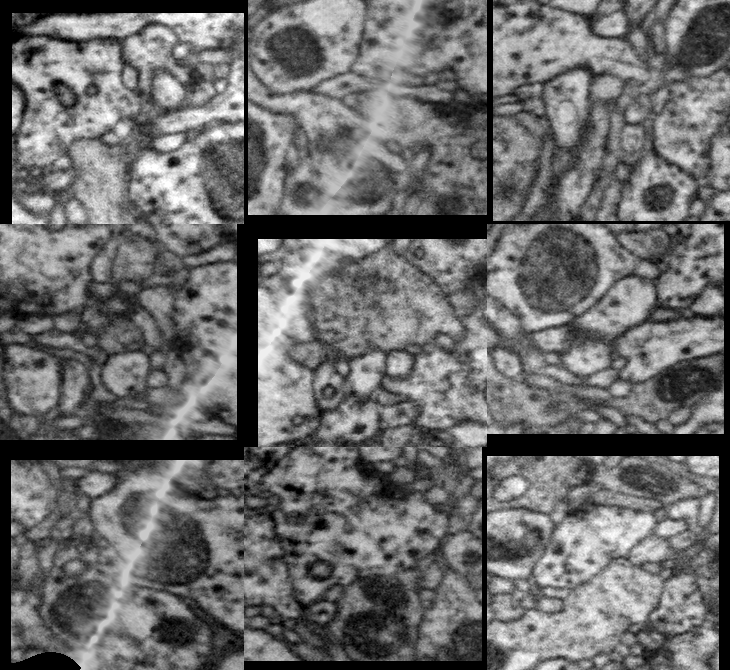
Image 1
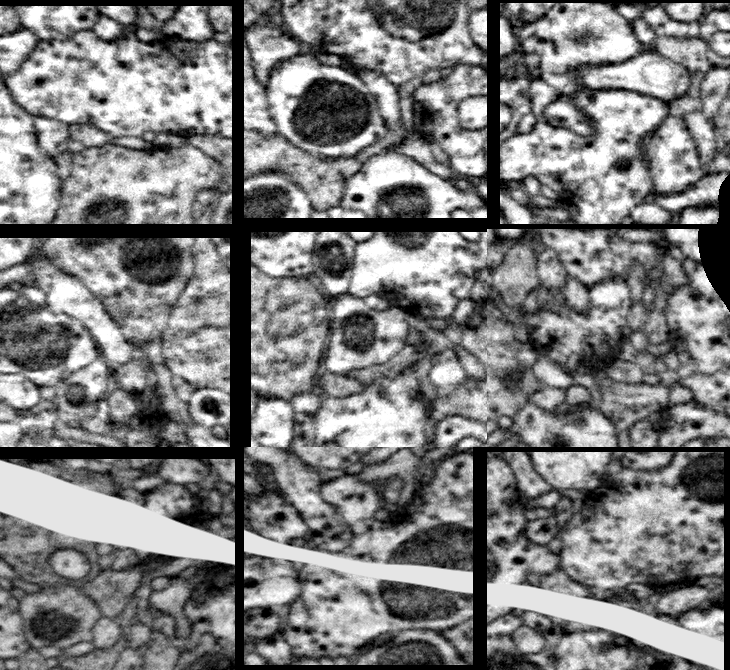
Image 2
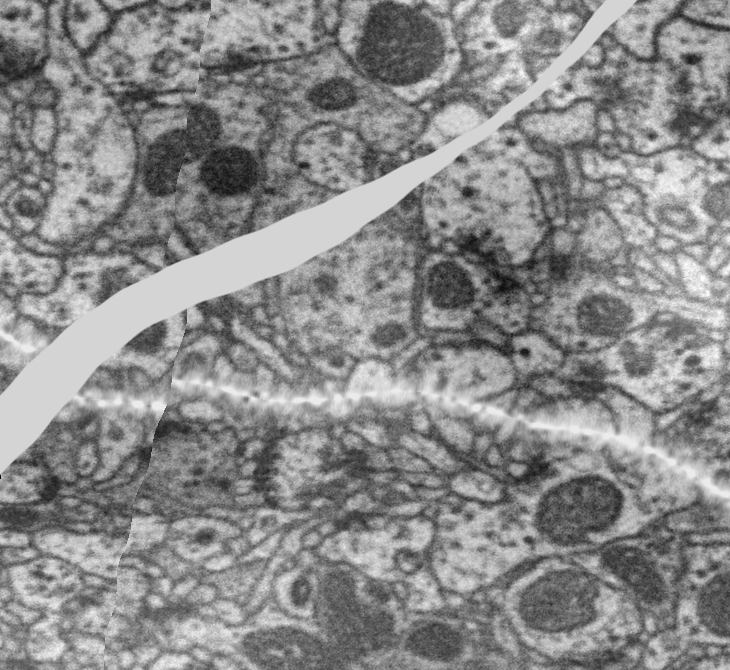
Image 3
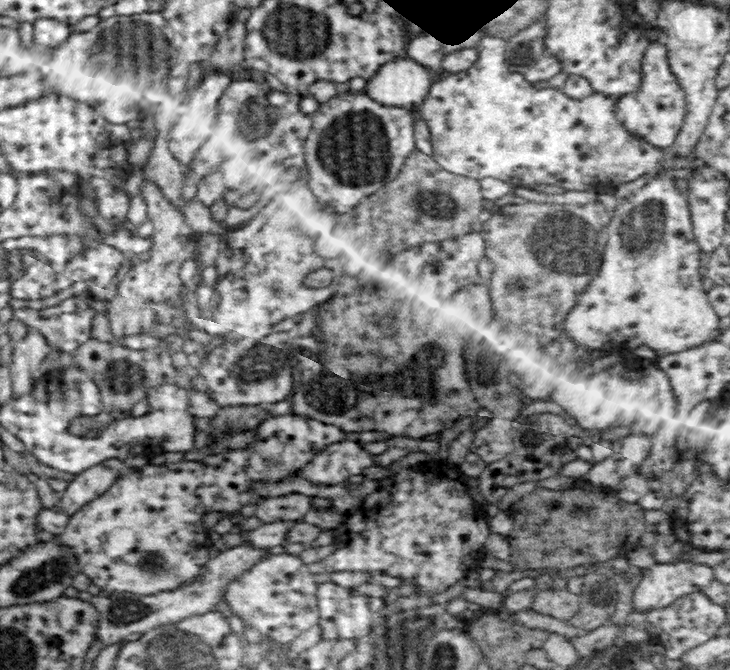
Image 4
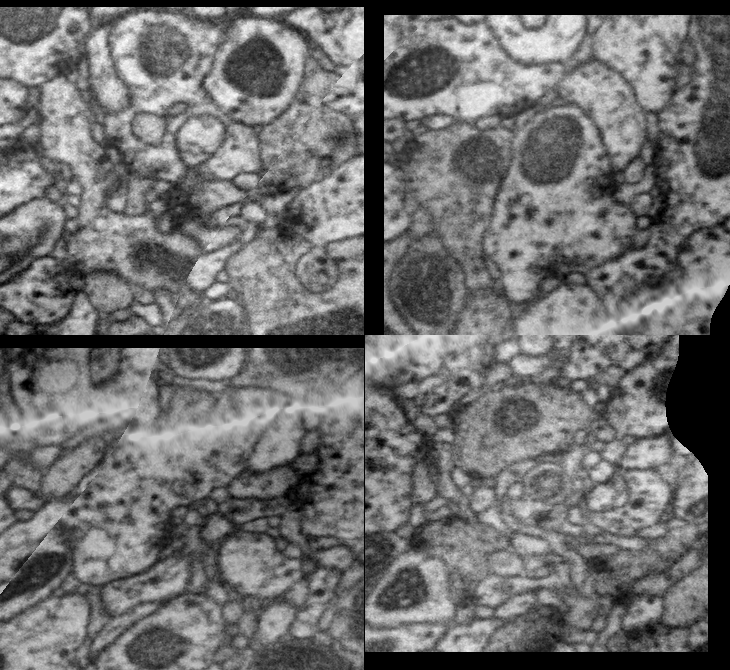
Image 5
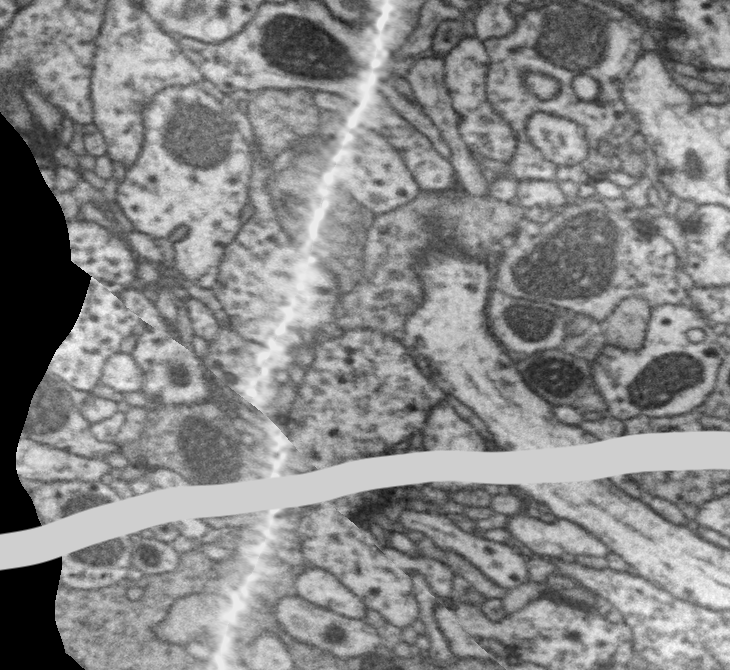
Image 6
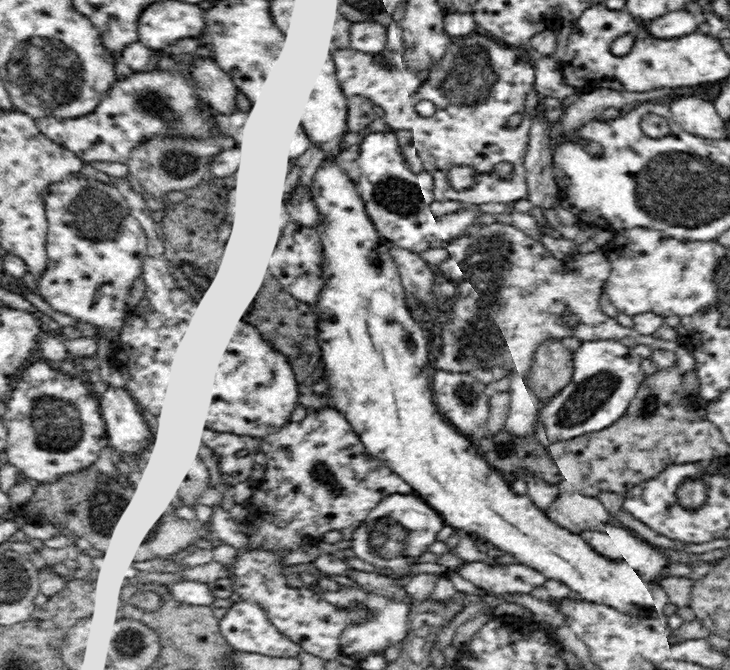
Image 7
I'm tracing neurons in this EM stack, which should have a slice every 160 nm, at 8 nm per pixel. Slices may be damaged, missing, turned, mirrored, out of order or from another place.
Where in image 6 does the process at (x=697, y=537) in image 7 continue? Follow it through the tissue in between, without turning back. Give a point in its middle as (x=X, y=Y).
(x=725, y=514)

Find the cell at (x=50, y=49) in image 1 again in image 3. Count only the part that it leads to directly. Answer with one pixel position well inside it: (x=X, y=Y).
(x=647, y=100)

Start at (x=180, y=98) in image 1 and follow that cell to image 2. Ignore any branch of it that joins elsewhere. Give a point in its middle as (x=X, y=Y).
(x=476, y=113)

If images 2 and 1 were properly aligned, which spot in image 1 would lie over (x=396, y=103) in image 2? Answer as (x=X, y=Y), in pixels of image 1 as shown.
(x=237, y=62)

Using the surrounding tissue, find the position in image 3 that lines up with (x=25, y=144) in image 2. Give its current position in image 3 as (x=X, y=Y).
(x=95, y=111)

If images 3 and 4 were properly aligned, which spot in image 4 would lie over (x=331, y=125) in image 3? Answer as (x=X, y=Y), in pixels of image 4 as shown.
(x=419, y=238)

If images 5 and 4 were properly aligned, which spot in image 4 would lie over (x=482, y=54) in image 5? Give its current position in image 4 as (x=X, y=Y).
(x=586, y=132)

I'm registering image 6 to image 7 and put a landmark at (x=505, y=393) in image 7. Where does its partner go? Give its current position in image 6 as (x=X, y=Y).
(x=567, y=326)

